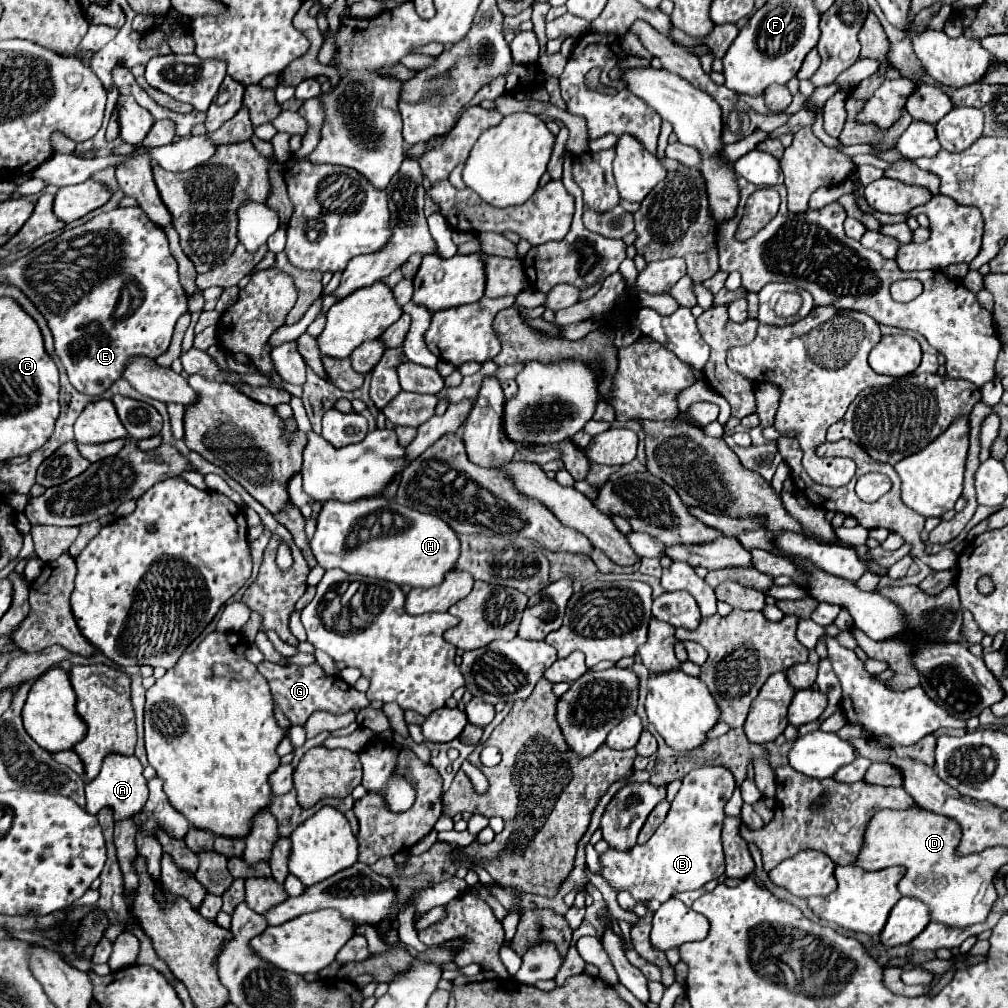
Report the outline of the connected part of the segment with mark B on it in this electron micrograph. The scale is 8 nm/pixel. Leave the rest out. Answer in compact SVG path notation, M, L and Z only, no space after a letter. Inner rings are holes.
M699 767L687 773L681 781L681 789L671 803L667 819L661 823L661 827L653 833L653 837L645 845L635 845L631 851L615 851L607 849L601 855L603 863L603 877L611 883L615 891L627 889L635 901L649 901L657 899L665 903L669 897L683 893L683 891L693 891L703 887L707 881L717 879L725 871L725 859L723 859L723 847L721 847L721 827L723 827L723 807L733 795L733 775L731 771L723 767Z

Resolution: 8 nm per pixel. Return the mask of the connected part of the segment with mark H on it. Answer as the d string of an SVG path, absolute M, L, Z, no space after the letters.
M361 499L357 503L323 501L317 515L317 529L311 539L311 551L323 569L343 569L347 573L387 579L397 585L411 587L433 587L443 581L445 573L455 569L455 559L459 557L457 533L439 517L429 513L419 513L409 507L397 505L393 499Z

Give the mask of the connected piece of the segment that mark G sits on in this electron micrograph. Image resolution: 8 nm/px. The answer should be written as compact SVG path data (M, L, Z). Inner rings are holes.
M261 661L257 665L259 673L269 681L271 693L277 701L277 705L281 707L281 711L289 717L291 725L303 725L309 715L313 715L315 711L329 711L329 713L347 713L355 707L363 709L369 705L365 693L359 693L357 689L349 687L341 677L327 677L323 673L323 669L319 667L319 663L311 663L311 665L275 665L269 661Z

